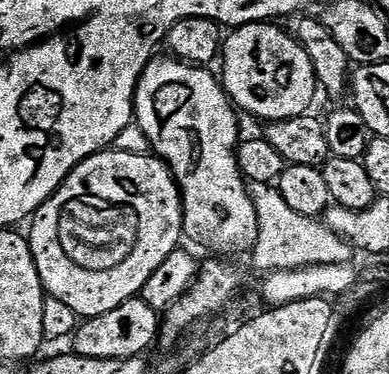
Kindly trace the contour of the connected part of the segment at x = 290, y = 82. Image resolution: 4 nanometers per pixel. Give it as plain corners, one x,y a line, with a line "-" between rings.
267,21
233,28
227,35
230,36
227,39
225,36
220,47
220,64
222,63
220,84
229,102
239,112
247,111
248,114
255,115
258,119
277,121
301,115
309,108
306,106
309,105
310,98
314,95
314,89
316,91
314,69
309,61
308,53
286,29

